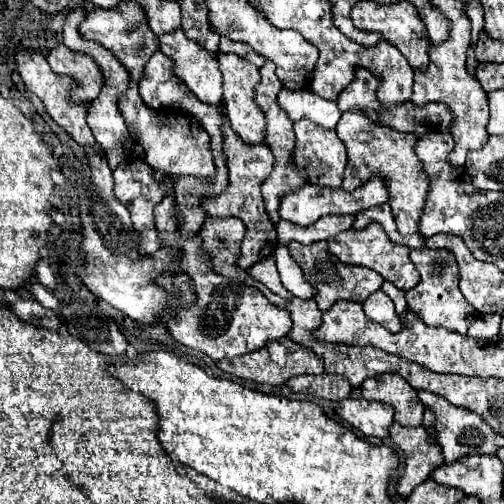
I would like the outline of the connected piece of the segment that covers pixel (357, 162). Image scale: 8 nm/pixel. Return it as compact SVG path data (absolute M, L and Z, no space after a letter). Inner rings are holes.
M359 110L343 112L335 130L347 146L349 156L341 188L353 192L355 188L369 182L373 176L379 176L387 184L389 206L399 226L399 234L415 234L417 220L421 218L421 204L425 204L425 188L429 188L429 184L425 184L425 176L421 176L421 170L417 168L417 154L413 152L413 144L417 142L417 138L413 134L375 124Z

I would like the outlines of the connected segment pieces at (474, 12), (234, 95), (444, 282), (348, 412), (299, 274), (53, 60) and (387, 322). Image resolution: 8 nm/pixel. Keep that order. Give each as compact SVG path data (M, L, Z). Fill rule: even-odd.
M469 2L469 20L473 26L473 40L477 40L479 32L483 30L483 16L481 16L481 4Z
M219 52L221 60L221 72L223 72L223 90L225 90L225 106L227 106L227 118L231 122L231 128L239 134L239 138L245 144L261 144L261 136L265 136L265 116L261 116L261 108L257 108L253 100L253 88L259 80L259 68L251 64L249 60L241 60L237 54L223 54Z
M423 248L421 252L411 252L411 260L421 274L421 282L405 294L409 310L427 326L443 326L451 332L467 334L469 324L479 316L479 312L473 312L473 306L465 304L465 298L461 296L459 268L453 260L453 254L445 250Z
M345 398L337 404L335 414L351 424L355 430L359 430L363 436L375 436L375 438L387 438L389 426L393 424L393 410L389 404L377 404L367 400L353 400Z
M277 243L275 252L273 253L279 274L281 274L281 282L283 286L297 298L315 298L315 288L305 280L303 270L299 268L299 264L291 257L286 246Z
M57 44L49 52L47 62L53 72L73 78L75 96L69 96L69 104L75 104L75 106L87 104L99 96L101 72L97 72L97 64L93 64L89 56L69 52L69 48L65 48L63 44Z
M381 290L371 294L365 302L363 302L365 314L373 320L379 322L381 326L385 326L389 332L401 332L401 320L395 312L395 306L391 302L391 298L387 294L383 294Z

